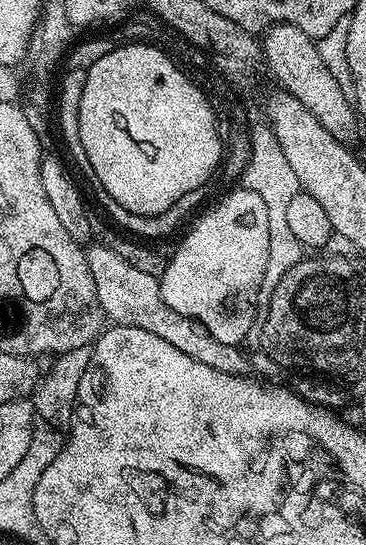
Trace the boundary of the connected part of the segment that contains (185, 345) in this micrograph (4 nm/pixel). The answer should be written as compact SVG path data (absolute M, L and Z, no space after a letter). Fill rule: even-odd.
M93 244L85 249L86 261L88 270L92 270L92 282L96 282L96 298L100 298L102 314L107 321L115 325L132 326L136 330L148 330L148 334L164 338L164 342L176 346L176 350L188 354L188 358L204 362L204 366L212 366L224 374L245 376L251 371L250 360L241 352L243 349L239 345L212 338L212 334L208 334L200 322L190 320L184 314L176 314L176 310L164 302L159 277L136 270L136 266L132 266L132 262L128 262L121 251Z

